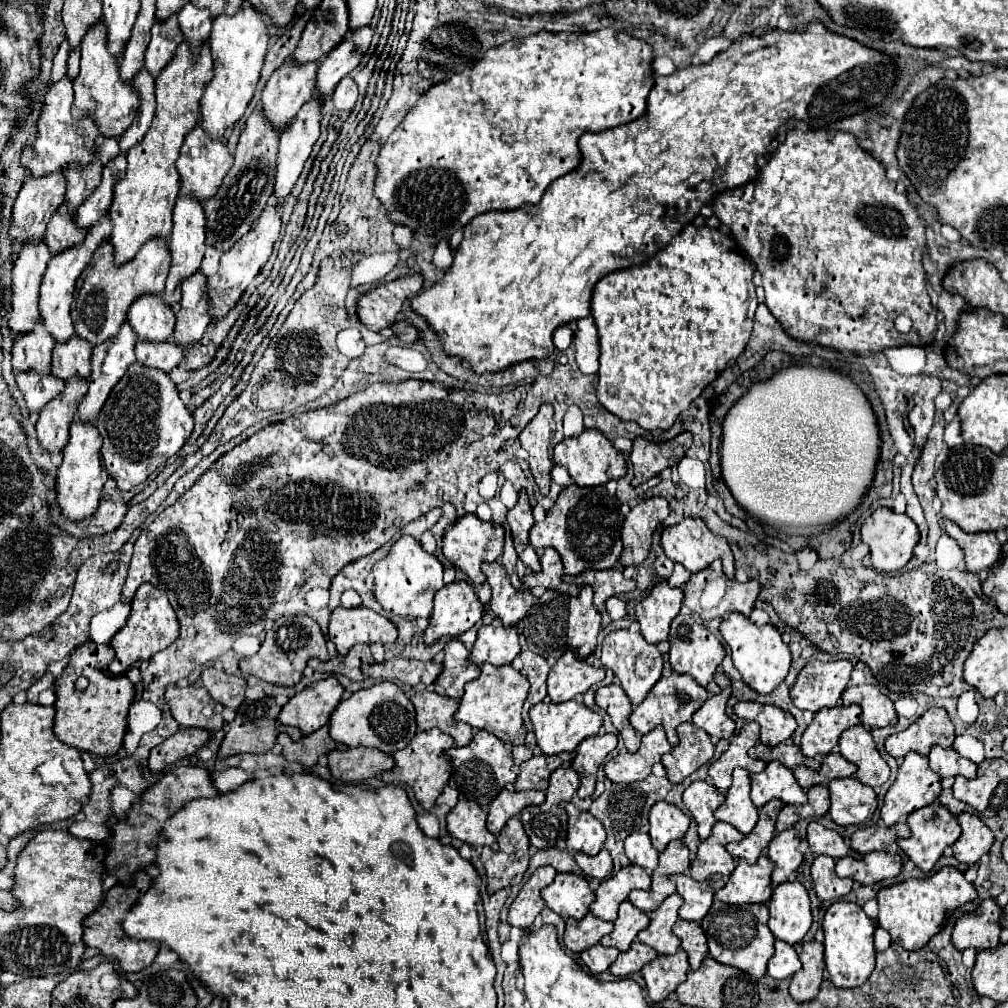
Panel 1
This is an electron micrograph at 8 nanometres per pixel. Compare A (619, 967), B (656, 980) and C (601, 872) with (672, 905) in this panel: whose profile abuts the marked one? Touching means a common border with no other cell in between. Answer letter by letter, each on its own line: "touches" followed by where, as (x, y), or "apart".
A: touches (648, 945)
B: touches (669, 954)
C: apart

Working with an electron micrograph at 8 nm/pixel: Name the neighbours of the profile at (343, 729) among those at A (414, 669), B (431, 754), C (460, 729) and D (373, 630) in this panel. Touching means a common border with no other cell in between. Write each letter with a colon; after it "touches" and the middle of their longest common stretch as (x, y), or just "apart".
A: touches (386, 679)
B: touches (406, 745)
C: touches (414, 710)
D: apart

